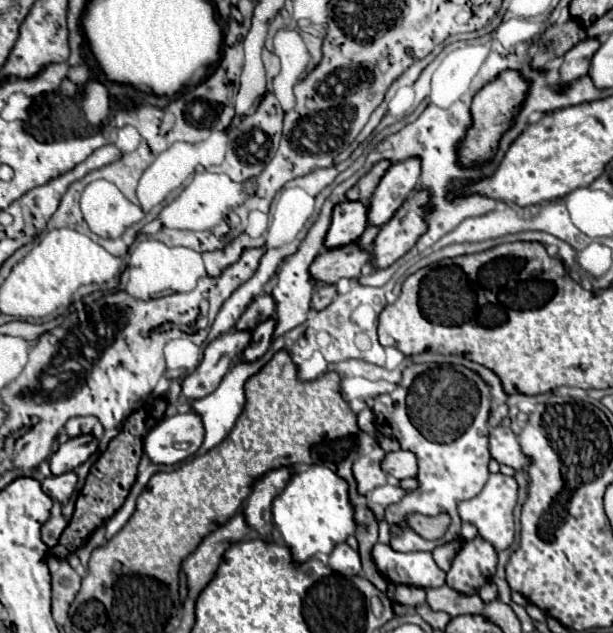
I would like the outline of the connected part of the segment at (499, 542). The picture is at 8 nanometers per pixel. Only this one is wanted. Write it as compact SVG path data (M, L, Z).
M495 473L495 475L489 475L483 491L477 497L459 503L459 515L465 517L465 521L473 523L477 527L479 535L485 537L487 541L491 541L493 547L499 551L499 549L509 547L513 541L513 507L515 507L515 501L517 501L515 479L507 477L503 473Z

